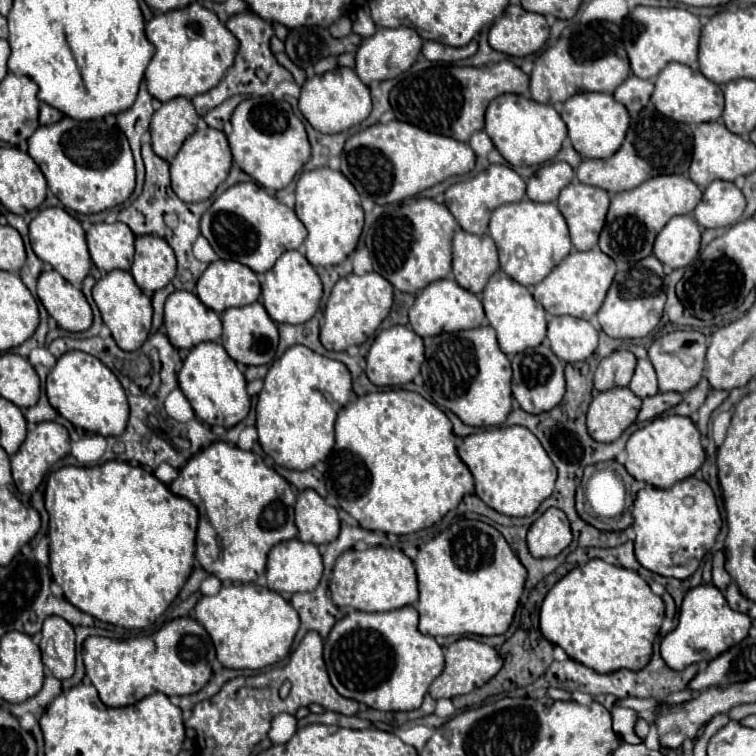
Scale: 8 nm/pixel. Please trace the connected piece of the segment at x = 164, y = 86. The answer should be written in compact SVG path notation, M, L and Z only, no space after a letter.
M198 2L186 8L176 8L154 16L146 24L146 36L154 44L156 54L146 68L146 86L160 102L168 102L178 96L196 96L212 90L224 72L236 60L236 36L218 20L218 16Z

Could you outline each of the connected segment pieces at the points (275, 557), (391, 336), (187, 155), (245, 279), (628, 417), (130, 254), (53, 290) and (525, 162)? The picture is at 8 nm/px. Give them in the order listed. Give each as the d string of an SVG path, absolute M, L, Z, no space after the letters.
M298 538L286 540L276 544L270 554L268 554L268 566L266 566L266 580L268 580L268 588L274 592L312 592L312 588L316 588L316 584L322 578L322 556L318 552L318 548L314 544L306 544L300 542Z
M392 326L382 330L366 356L366 376L374 386L400 386L412 382L416 374L420 374L420 364L424 360L424 346L422 338L406 328L406 326Z
M214 128L196 130L180 148L176 158L170 164L170 182L176 196L184 202L204 202L208 200L220 182L228 176L232 166L232 154L226 140L226 134Z
M236 260L212 262L200 276L196 290L202 304L214 312L254 304L260 298L260 282L256 274Z
M630 388L598 392L588 408L588 434L596 442L614 442L636 422L642 400Z
M120 221L92 224L86 232L86 242L98 270L130 270L134 258L134 234L126 224Z
M46 270L40 274L36 294L60 328L68 332L84 332L92 326L92 308L84 294L56 270Z
M502 94L494 98L486 110L484 130L492 138L496 150L512 166L534 166L552 160L568 134L566 124L550 104L538 104L520 94Z

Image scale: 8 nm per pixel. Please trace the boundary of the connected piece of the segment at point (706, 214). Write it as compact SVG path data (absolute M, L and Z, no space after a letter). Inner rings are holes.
M716 180L704 190L694 216L702 228L724 228L736 224L744 208L744 194L732 182Z

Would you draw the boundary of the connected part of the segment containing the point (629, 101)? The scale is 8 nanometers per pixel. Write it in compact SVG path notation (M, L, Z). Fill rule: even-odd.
M632 74L628 76L628 80L624 80L624 84L620 84L614 90L614 98L620 100L620 104L624 104L630 114L634 114L634 112L640 112L648 104L652 90L654 90L652 80L642 80Z

